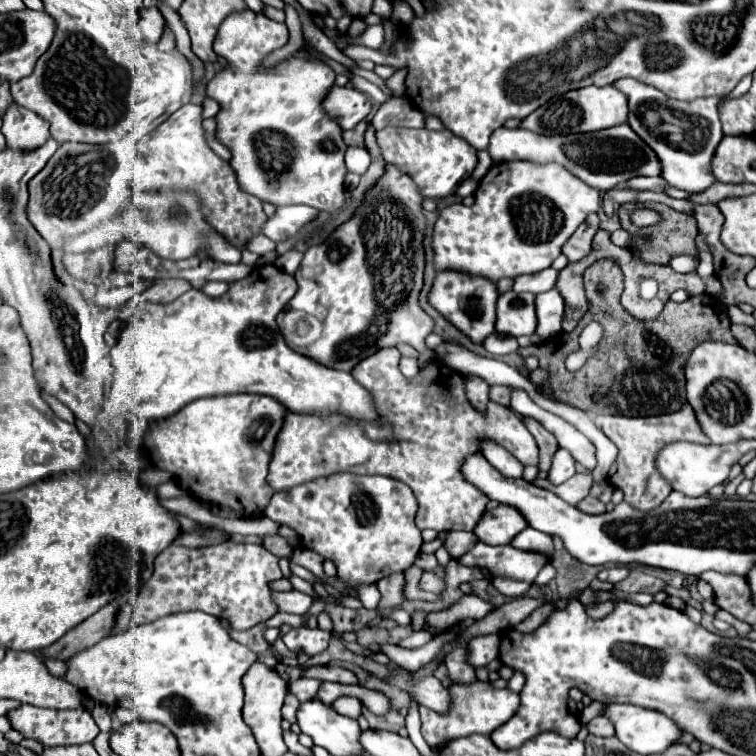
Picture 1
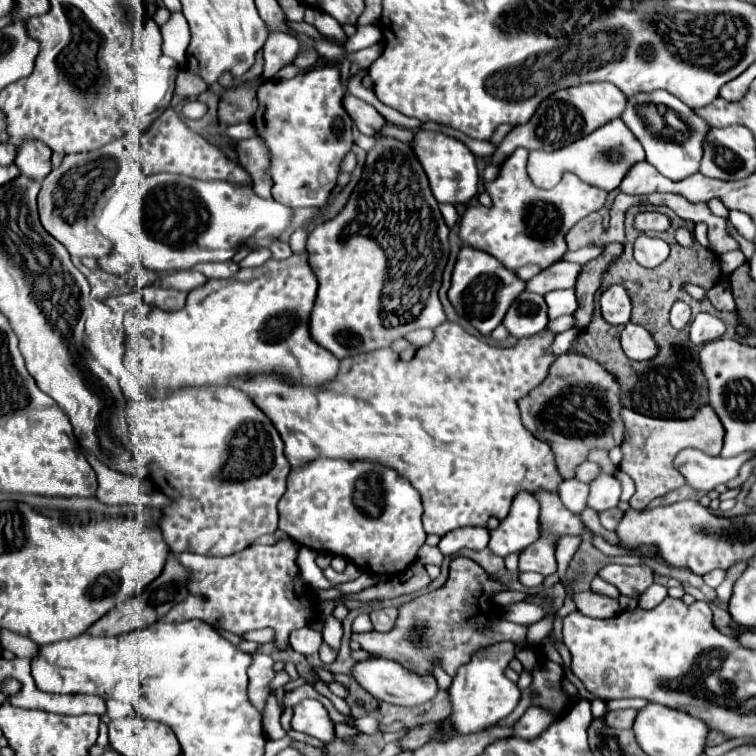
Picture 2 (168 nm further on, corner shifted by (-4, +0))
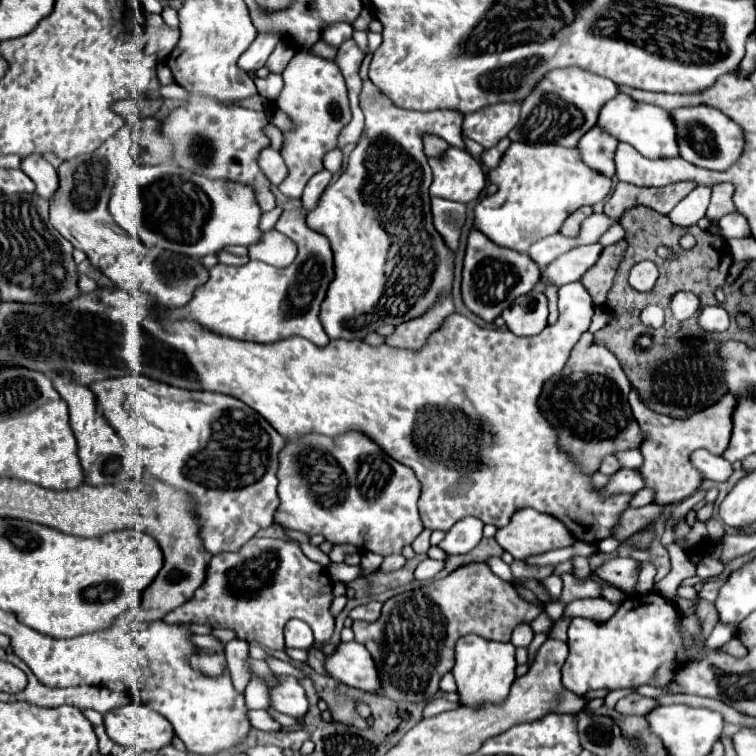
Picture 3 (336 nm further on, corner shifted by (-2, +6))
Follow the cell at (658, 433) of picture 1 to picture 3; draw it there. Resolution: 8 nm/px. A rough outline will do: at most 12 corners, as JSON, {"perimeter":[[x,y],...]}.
{"perimeter":[[735,398],[689,418],[629,404],[645,434],[639,474],[655,504],[681,502],[703,482],[697,448],[723,454]]}

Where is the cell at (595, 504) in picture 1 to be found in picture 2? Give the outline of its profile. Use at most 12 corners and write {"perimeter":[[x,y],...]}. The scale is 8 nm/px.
{"perimeter":[[611,508],[599,514],[603,528],[613,532],[623,510]]}

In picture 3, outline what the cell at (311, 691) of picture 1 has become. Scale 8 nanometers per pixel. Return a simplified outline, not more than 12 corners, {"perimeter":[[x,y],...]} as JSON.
{"perimeter":[[297,540],[211,558],[171,624],[231,628],[285,650],[283,628],[333,634],[333,582]]}

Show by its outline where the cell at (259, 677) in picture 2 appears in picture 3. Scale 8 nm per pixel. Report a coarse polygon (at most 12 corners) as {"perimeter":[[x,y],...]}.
{"perimeter":[[231,640],[225,646],[235,688],[245,690],[253,670],[249,642]]}

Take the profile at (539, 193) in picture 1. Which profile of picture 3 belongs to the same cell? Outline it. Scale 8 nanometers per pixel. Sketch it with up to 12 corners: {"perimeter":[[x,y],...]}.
{"perimeter":[[513,142],[475,228],[527,252],[611,178],[577,148]]}

